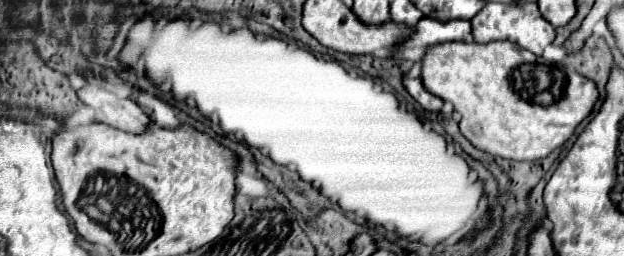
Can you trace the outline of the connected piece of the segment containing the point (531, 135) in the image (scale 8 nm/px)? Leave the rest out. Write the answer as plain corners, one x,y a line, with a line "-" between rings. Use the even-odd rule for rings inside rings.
493,41
487,45
443,43
429,47
429,51
425,53
421,63
421,79
427,91
453,103
455,111
459,113
461,133
477,149
513,161
535,161
547,157
551,151
561,147
575,133
581,121
591,115
601,95
591,79
583,77
577,71
567,71
567,87
563,87
563,95
559,95
555,103
547,103
547,107
543,107
541,103
531,103
531,99
523,99
523,95
515,91
515,83
511,83
511,71
515,71
515,67
523,67
523,63
531,63
531,51
521,49
511,41

